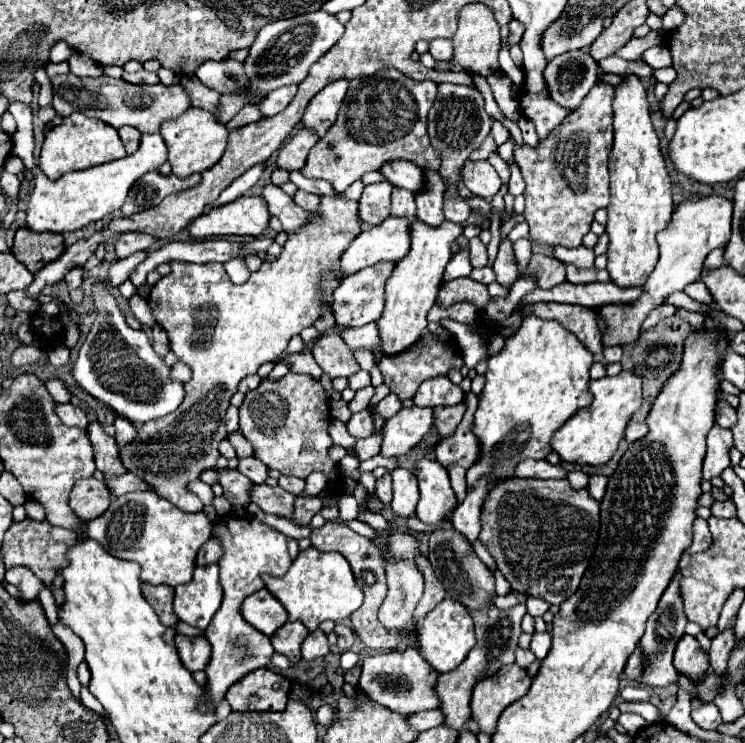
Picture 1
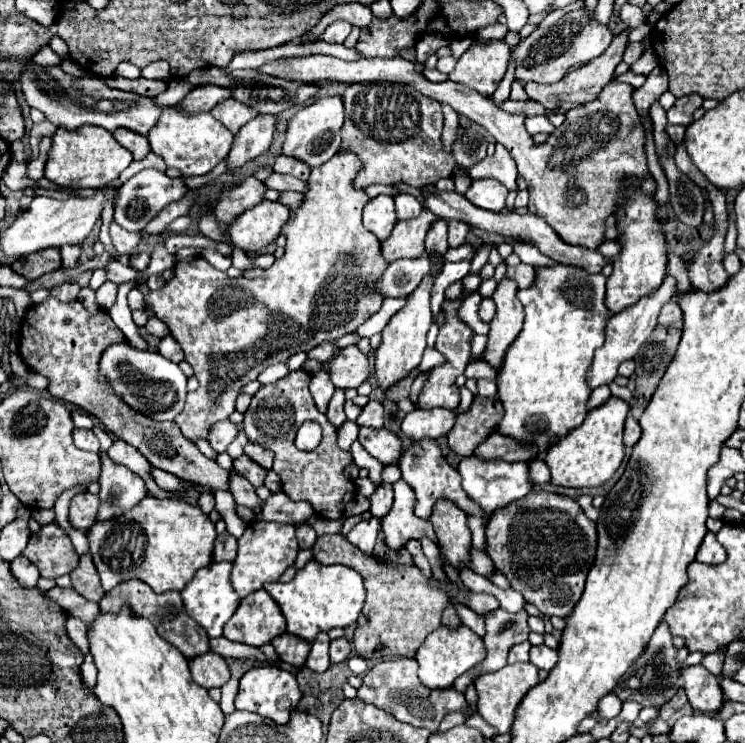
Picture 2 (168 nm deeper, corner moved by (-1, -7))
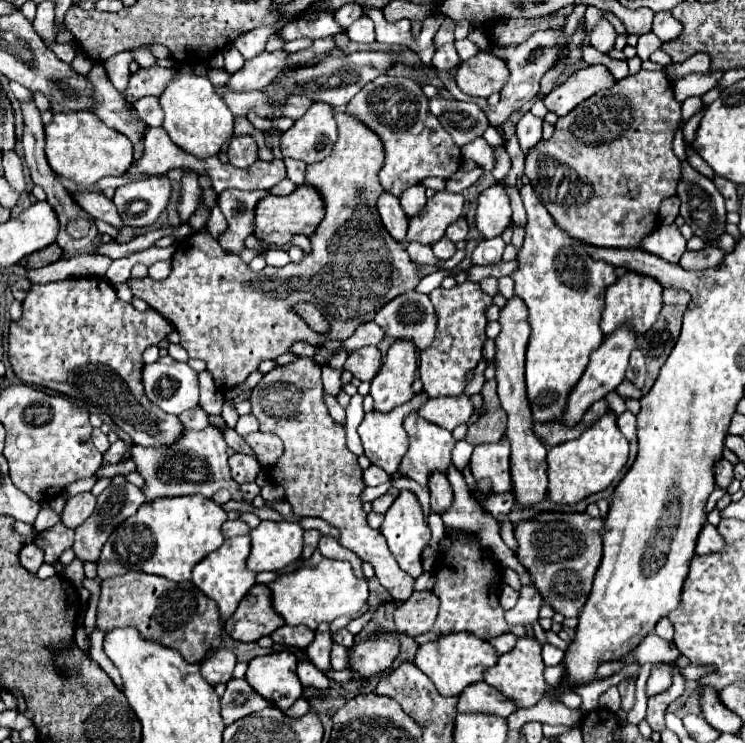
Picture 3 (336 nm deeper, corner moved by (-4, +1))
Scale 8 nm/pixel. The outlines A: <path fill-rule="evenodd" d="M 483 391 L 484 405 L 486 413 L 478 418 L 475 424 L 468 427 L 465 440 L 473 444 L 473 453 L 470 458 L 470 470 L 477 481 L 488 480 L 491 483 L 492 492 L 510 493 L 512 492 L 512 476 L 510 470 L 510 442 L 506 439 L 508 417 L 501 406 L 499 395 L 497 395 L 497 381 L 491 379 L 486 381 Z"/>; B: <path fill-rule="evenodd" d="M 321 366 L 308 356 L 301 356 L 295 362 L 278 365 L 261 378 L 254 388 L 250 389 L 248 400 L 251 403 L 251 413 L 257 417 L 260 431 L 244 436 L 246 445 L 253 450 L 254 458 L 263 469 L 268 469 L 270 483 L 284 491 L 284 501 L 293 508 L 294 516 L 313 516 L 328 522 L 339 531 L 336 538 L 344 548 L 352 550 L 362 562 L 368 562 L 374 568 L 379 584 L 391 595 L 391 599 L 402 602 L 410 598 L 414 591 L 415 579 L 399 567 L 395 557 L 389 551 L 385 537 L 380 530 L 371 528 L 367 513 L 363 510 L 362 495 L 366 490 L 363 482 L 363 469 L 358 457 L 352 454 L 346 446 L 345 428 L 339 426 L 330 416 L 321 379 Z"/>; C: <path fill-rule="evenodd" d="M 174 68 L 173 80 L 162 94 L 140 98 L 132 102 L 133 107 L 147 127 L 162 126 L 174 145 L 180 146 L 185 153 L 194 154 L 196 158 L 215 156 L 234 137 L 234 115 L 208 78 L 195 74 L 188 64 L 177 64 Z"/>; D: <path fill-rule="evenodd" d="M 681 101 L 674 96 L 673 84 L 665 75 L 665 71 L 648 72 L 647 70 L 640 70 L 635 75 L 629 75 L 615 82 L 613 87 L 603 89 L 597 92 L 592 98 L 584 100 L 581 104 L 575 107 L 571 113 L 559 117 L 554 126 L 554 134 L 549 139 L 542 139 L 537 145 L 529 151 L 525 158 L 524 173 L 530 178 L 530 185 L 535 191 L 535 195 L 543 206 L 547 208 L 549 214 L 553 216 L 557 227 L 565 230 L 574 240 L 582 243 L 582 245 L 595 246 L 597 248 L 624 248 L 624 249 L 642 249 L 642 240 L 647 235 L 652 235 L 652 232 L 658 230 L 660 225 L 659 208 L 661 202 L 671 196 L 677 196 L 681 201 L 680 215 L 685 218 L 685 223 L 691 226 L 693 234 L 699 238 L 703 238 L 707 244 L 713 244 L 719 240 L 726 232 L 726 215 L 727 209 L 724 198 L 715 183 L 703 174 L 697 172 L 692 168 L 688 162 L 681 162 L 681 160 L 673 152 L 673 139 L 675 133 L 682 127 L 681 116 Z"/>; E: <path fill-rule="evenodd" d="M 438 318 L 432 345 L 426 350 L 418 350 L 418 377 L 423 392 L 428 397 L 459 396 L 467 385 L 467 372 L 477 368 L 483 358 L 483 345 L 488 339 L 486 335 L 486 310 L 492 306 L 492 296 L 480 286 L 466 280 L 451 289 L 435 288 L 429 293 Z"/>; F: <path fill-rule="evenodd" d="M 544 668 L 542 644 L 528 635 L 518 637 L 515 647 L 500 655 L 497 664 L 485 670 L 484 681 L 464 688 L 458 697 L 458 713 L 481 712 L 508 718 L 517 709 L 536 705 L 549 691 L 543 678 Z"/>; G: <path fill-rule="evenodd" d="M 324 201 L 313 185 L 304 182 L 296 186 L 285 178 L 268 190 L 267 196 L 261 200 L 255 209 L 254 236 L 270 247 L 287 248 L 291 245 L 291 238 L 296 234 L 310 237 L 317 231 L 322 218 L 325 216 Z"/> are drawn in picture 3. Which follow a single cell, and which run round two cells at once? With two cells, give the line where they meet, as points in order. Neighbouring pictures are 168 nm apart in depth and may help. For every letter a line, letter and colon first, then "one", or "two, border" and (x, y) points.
A: two, border (504, 438), (495, 442), (484, 441), (474, 447)
B: two, border (259, 431), (274, 433), (283, 444), (282, 453), (268, 469)
C: two, border (158, 97), (157, 104), (163, 112), (162, 125)
D: two, border (682, 162), (681, 177), (677, 182), (676, 195)
E: one
F: two, border (484, 680), (501, 693), (518, 708)
G: two, border (296, 186), (286, 195), (268, 193)

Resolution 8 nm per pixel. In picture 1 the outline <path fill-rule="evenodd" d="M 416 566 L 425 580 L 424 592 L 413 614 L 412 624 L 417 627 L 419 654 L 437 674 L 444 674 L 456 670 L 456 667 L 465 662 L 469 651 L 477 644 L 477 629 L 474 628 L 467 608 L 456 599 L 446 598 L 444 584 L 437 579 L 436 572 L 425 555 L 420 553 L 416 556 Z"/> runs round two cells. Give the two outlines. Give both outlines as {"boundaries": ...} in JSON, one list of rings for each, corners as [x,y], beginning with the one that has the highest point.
{"boundaries":[[[[420,553],[416,556],[416,566],[418,571],[423,574],[423,580],[425,580],[423,595],[413,614],[412,626],[417,627],[418,623],[425,619],[428,613],[446,599],[446,589],[444,584],[441,584],[441,580],[437,579],[436,572],[425,555]]],[[[446,598],[433,611],[428,613],[416,628],[419,654],[429,663],[437,674],[456,670],[465,662],[469,651],[477,644],[477,629],[470,618],[467,608],[456,599]]]]}

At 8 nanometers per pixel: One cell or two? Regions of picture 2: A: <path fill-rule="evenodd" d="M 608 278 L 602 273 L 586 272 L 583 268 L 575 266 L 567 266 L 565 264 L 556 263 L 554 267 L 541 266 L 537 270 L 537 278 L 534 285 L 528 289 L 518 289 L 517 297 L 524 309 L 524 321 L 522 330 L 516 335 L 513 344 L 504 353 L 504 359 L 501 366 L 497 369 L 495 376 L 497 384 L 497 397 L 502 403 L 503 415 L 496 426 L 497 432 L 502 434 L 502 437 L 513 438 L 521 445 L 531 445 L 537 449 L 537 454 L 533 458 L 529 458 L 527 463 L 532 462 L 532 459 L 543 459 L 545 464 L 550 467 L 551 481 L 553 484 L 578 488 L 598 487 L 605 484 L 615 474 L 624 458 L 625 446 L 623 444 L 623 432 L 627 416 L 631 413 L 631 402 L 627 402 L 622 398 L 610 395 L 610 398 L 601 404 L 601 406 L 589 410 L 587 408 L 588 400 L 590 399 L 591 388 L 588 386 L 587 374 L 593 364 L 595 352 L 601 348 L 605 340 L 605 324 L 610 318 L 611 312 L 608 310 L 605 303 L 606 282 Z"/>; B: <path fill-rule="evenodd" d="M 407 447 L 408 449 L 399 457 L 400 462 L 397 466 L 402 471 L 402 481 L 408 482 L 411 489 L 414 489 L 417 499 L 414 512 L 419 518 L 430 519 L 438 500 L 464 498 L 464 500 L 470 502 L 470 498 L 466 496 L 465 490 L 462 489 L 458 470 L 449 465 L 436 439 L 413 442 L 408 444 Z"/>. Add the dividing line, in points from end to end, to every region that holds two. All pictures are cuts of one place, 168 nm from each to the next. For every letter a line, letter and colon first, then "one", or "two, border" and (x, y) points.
A: two, border (589, 410), (579, 425), (570, 429), (547, 449), (543, 458)
B: one

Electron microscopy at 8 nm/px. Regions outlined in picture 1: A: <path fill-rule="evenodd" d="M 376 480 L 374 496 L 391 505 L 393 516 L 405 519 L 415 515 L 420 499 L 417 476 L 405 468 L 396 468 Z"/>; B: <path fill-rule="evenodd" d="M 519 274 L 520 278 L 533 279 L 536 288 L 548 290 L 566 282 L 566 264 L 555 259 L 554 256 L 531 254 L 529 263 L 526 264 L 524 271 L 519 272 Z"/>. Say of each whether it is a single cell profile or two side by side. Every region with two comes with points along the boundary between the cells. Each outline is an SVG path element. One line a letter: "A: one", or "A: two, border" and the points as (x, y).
A: two, border (390, 473), (391, 488), (390, 503)
B: one

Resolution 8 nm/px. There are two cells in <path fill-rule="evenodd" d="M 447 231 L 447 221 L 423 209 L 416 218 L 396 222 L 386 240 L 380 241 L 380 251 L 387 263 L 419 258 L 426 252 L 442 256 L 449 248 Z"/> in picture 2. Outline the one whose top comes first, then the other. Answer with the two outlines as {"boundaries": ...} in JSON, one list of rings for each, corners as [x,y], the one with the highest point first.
{"boundaries":[[[[423,209],[416,218],[396,222],[386,240],[380,241],[380,251],[386,262],[419,258],[426,253],[426,233],[437,220],[437,215]]],[[[442,219],[434,221],[433,225],[430,225],[429,233],[426,233],[425,251],[427,253],[437,253],[440,256],[444,255],[449,248],[447,231],[447,221]]]]}

